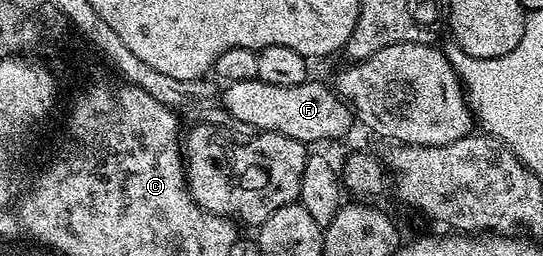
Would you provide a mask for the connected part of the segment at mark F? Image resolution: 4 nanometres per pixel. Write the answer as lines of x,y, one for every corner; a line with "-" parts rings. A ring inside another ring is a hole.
262,79
228,84
220,92
219,100
233,119
257,127
258,132
274,131
306,145
324,139
341,139
352,127
355,116
352,107
337,94
332,86
306,81
299,85
267,85

